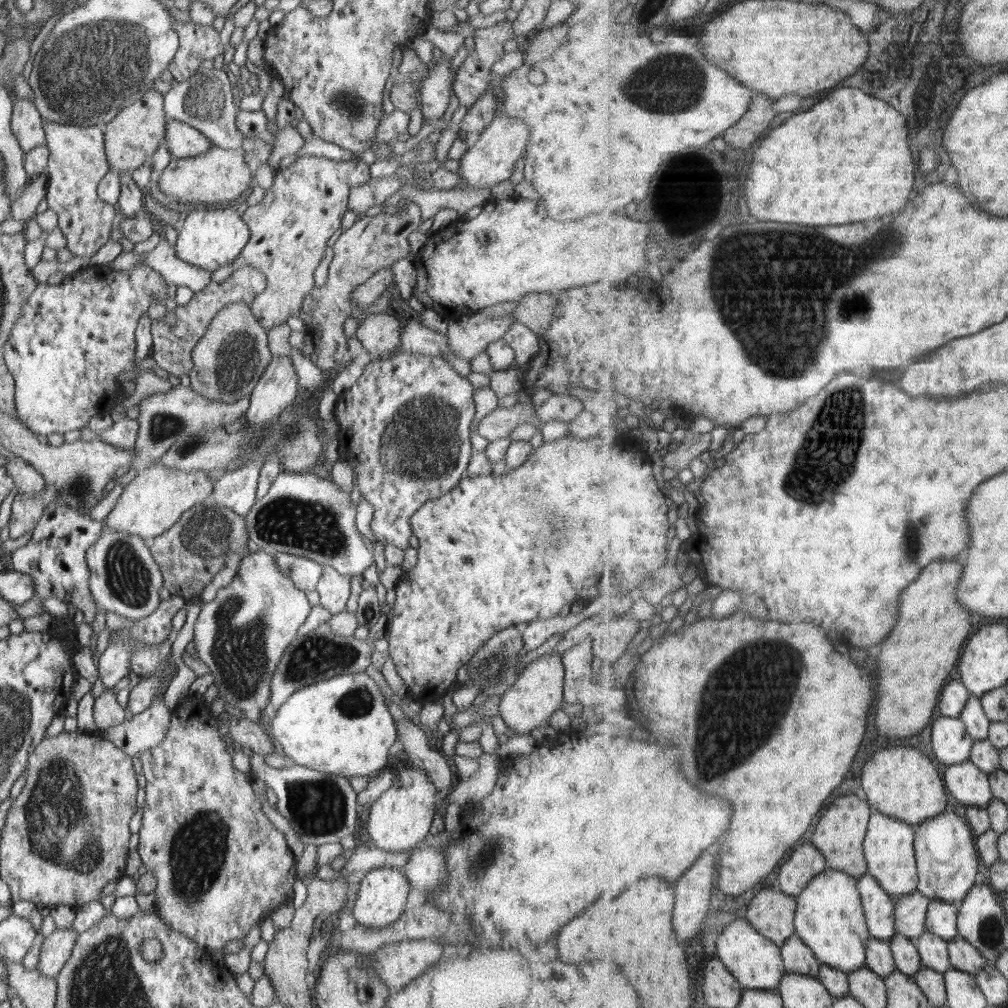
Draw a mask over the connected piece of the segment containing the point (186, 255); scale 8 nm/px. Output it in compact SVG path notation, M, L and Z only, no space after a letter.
M222 205L221 209L198 206L187 213L176 241L178 259L214 273L222 266L234 263L250 238L250 230L236 209Z

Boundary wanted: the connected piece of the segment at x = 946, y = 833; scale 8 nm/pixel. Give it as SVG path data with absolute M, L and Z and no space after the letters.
M945 812L916 826L917 856L921 874L919 891L933 900L961 903L971 894L980 880L982 854L977 840L974 840L975 829L973 826L968 826L968 823L970 822L966 815Z

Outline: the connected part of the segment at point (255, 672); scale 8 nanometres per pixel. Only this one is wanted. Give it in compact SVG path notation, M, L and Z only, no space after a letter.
M252 547L248 556L241 557L238 574L232 582L220 588L214 600L202 604L194 625L193 641L197 654L210 668L219 696L232 708L240 708L246 719L258 722L262 711L267 711L274 671L284 651L297 637L297 632L310 614L311 607L306 593L278 568L272 554L255 547Z

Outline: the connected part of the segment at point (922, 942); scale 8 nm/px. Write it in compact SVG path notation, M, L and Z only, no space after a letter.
M928 931L917 938L917 945L927 966L945 973L955 968L951 959L949 939Z

